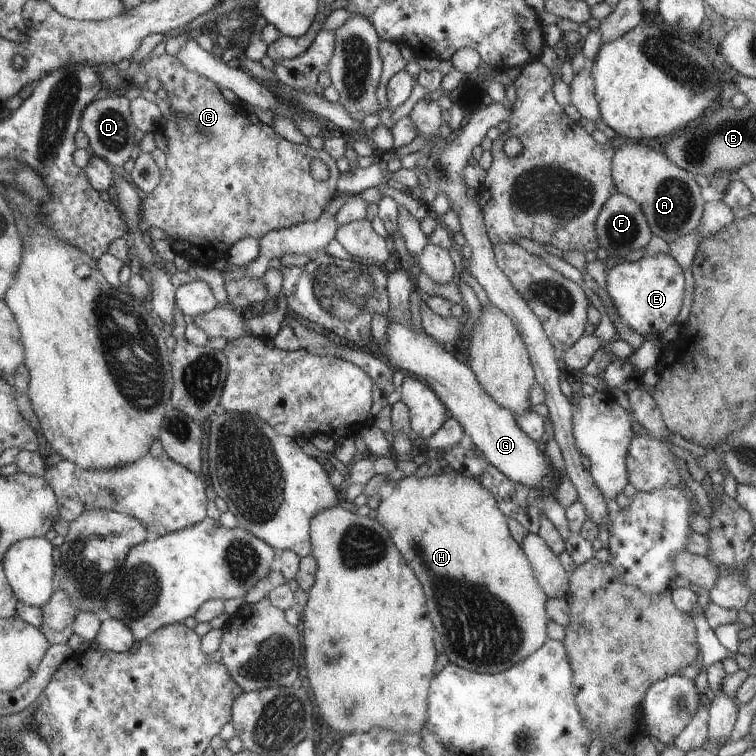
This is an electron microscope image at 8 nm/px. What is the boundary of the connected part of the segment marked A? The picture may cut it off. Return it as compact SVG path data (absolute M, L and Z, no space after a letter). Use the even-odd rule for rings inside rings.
M616 141L618 152L614 154L613 181L617 185L617 193L640 204L650 232L668 244L678 240L680 236L694 232L700 226L706 202L700 195L701 187L693 174L678 168L669 157L648 146L642 146L636 141Z

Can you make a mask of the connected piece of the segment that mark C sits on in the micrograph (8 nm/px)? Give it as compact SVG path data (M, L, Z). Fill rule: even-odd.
M147 54L140 63L140 72L146 74L148 78L156 78L161 82L164 92L167 92L166 101L170 105L170 108L174 110L176 115L173 115L173 119L166 120L166 123L161 125L161 131L164 138L167 141L168 150L166 151L166 168L161 171L160 182L158 186L149 192L145 196L142 196L142 202L140 202L140 213L138 218L142 223L148 224L150 227L163 230L166 235L166 240L170 242L170 246L176 255L183 256L189 262L193 262L196 265L203 265L204 267L214 267L216 260L226 260L228 256L228 250L244 237L252 237L256 240L260 240L262 236L266 236L268 232L272 232L276 229L284 229L295 224L300 224L308 221L315 221L320 218L324 208L328 206L328 202L332 200L332 196L336 194L336 180L340 178L338 174L338 168L334 164L334 158L328 156L328 152L322 150L312 150L312 147L307 144L292 143L284 138L280 138L279 134L276 134L272 127L262 123L253 124L251 120L246 117L244 112L238 112L232 104L222 95L221 89L206 76L202 74L196 74L196 72L190 72L188 68L184 68L184 64L180 60L176 60L175 56L168 54ZM313 160L322 161L330 171L329 178L323 181L317 181L313 178L310 170L310 165Z

